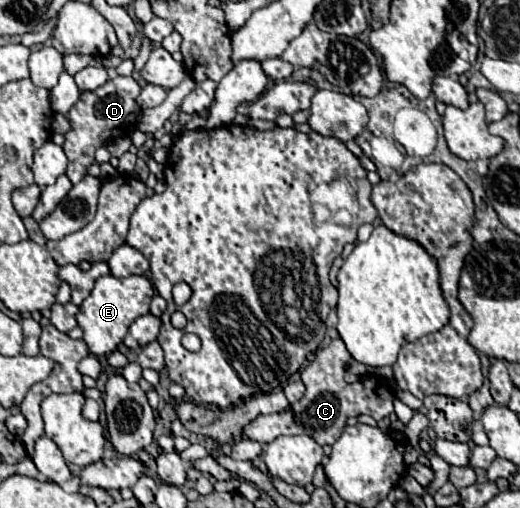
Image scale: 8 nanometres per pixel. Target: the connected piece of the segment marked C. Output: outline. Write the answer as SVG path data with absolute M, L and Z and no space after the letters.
M318 348L314 354L314 360L300 372L302 382L306 386L304 398L290 404L280 414L268 414L268 416L260 414L258 418L254 418L248 426L242 428L242 440L256 440L260 444L268 444L278 436L306 434L312 440L316 440L320 446L324 446L324 444L334 444L334 440L338 440L338 436L344 430L346 418L350 418L350 416L368 414L374 420L380 420L394 412L394 406L392 406L394 396L384 384L378 384L378 380L374 380L374 378L366 378L362 382L348 384L346 380L342 380L344 366L346 366L346 362L342 362L342 358L330 358L328 362L324 358L324 362L322 362L320 348Z

